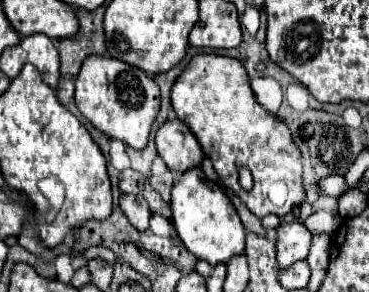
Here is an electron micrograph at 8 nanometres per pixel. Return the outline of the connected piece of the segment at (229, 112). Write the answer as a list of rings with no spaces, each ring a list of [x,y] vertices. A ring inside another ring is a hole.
[[[207,53],[195,55],[189,61],[189,65],[181,71],[181,75],[175,79],[173,89],[171,89],[171,103],[173,103],[175,115],[185,125],[189,125],[189,129],[197,137],[199,145],[203,147],[203,151],[211,157],[213,167],[215,167],[217,175],[221,177],[223,185],[229,187],[235,195],[239,195],[239,199],[251,209],[251,213],[255,213],[257,217],[263,217],[269,213],[283,217],[295,205],[303,203],[305,187],[303,187],[301,153],[299,153],[297,145],[293,143],[287,125],[257,103],[257,99],[251,91],[251,85],[249,85],[247,71],[241,65],[241,61],[231,59],[231,57],[223,57],[223,55],[213,55],[213,53],[211,55],[207,55]],[[243,167],[249,169],[253,175],[253,189],[251,191],[245,191],[239,185],[239,173]]]

